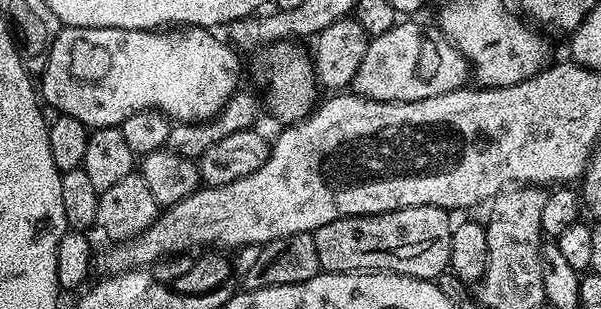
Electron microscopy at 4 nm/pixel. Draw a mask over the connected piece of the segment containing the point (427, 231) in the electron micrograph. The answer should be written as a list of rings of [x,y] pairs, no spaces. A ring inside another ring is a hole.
[[[422,204],[421,206],[413,206],[412,208],[402,208],[401,210],[393,210],[392,212],[382,212],[381,214],[373,214],[372,216],[350,216],[349,218],[341,218],[329,222],[325,226],[321,226],[313,234],[317,242],[317,256],[321,258],[321,269],[324,273],[346,272],[354,274],[357,272],[396,272],[399,276],[412,276],[418,280],[435,280],[439,278],[442,272],[446,273],[449,268],[449,246],[451,245],[451,230],[453,220],[450,220],[448,209],[438,208],[432,204]]]

